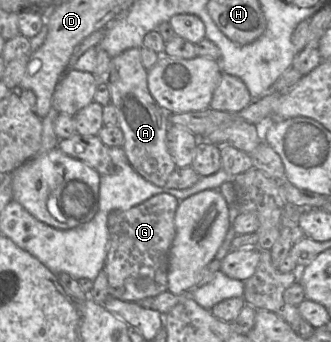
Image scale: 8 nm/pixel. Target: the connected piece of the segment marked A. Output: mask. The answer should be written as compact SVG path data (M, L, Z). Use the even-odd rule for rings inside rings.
M139 48L127 49L111 58L107 85L111 103L118 113L118 126L124 135L123 150L132 168L145 180L158 187L165 187L169 176L176 170L166 143L169 114L154 100L147 84L148 70L141 62Z

